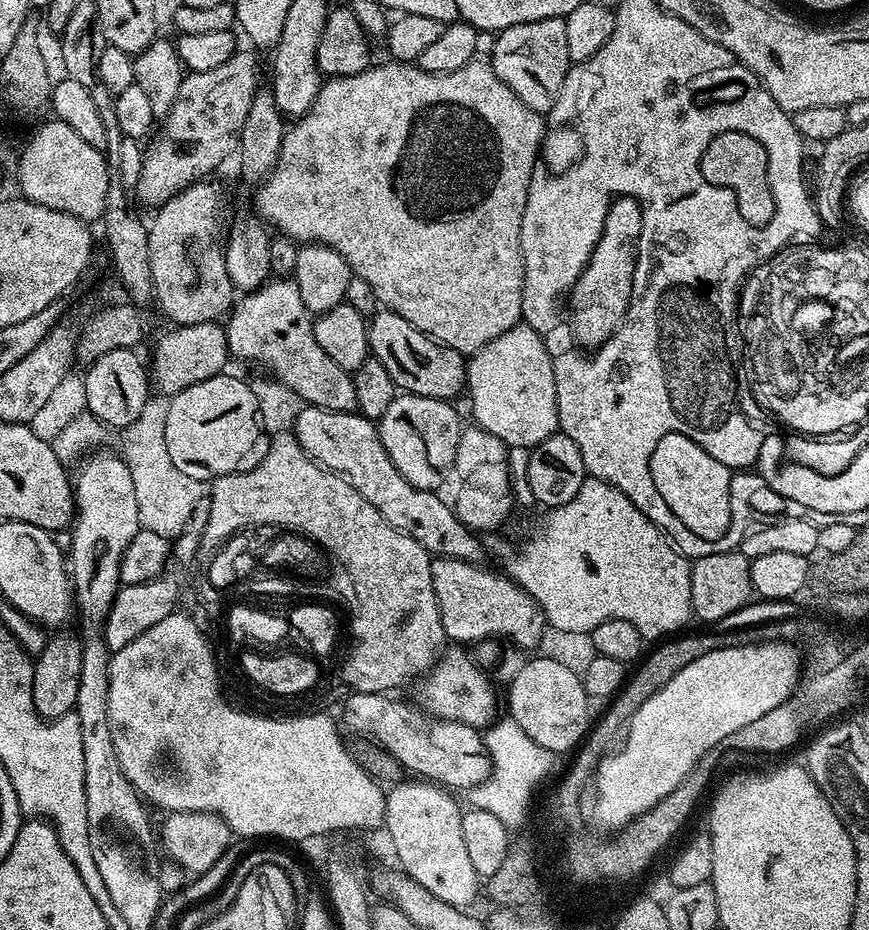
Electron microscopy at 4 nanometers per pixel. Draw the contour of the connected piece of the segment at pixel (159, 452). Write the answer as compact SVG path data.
M161 392L149 395L142 413L129 426L121 429L119 451L133 479L140 527L172 540L183 532L198 504L203 503L206 484L178 470L170 459L165 440L170 400L171 397Z

